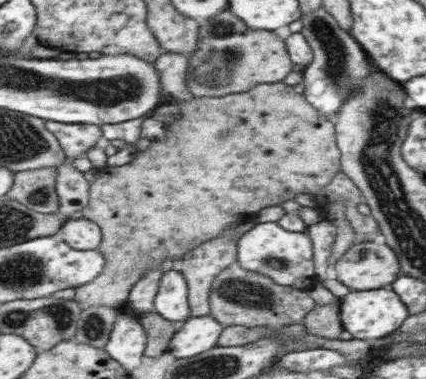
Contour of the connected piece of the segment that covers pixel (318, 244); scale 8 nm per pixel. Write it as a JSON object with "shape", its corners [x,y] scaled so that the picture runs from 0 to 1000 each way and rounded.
{"shape":[[[749,583],[723,599],[723,620],[737,641],[737,686],[744,715],[746,744],[768,736],[772,707],[772,678],[786,641],[791,602],[770,583]]]}

